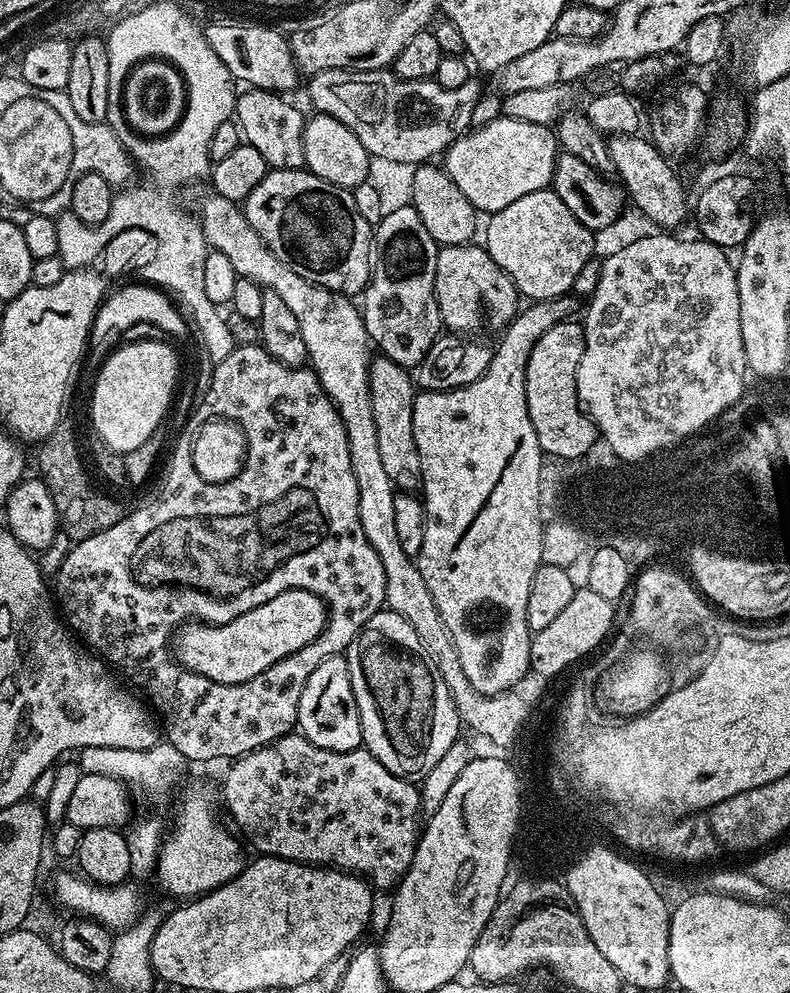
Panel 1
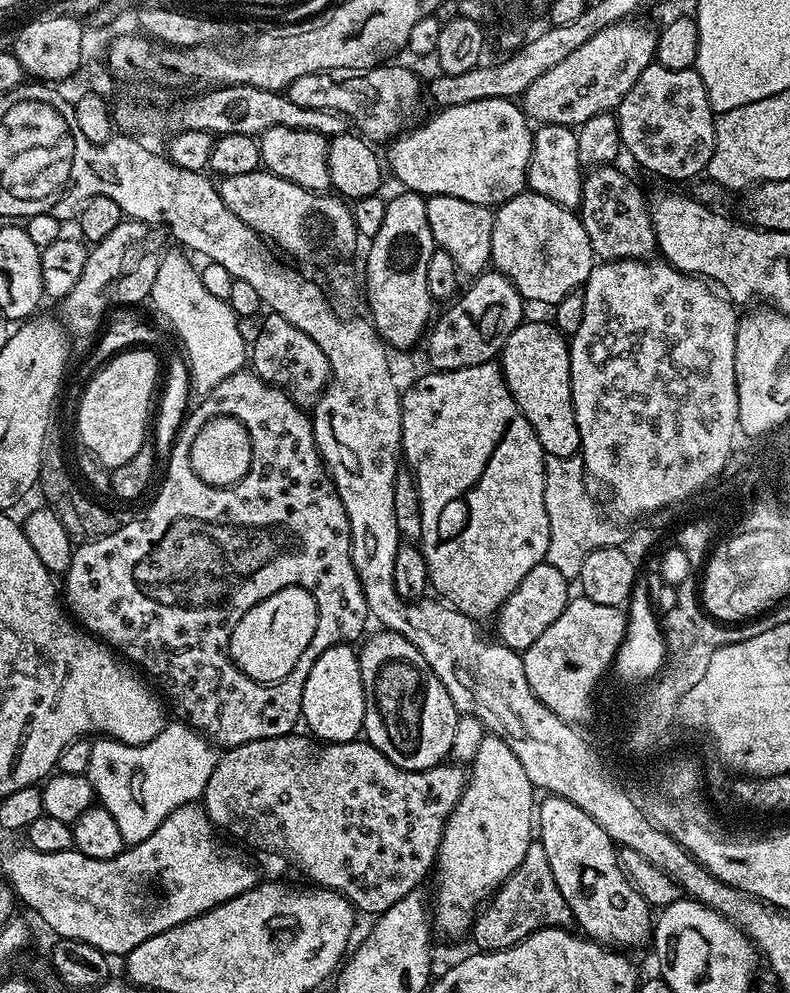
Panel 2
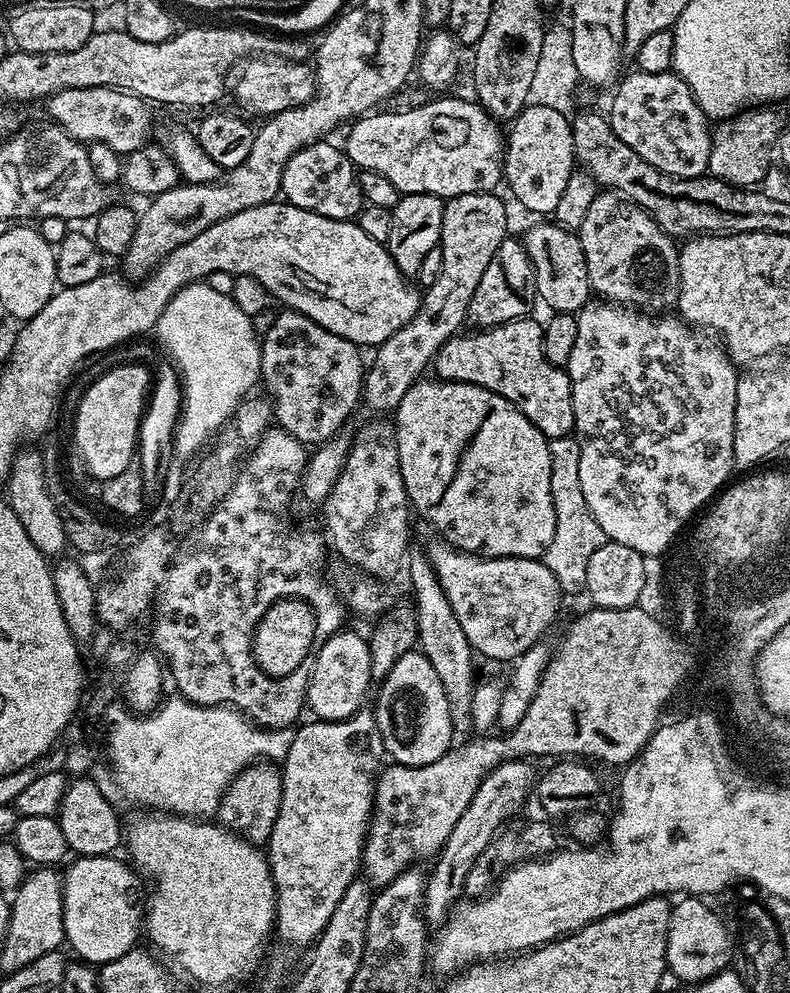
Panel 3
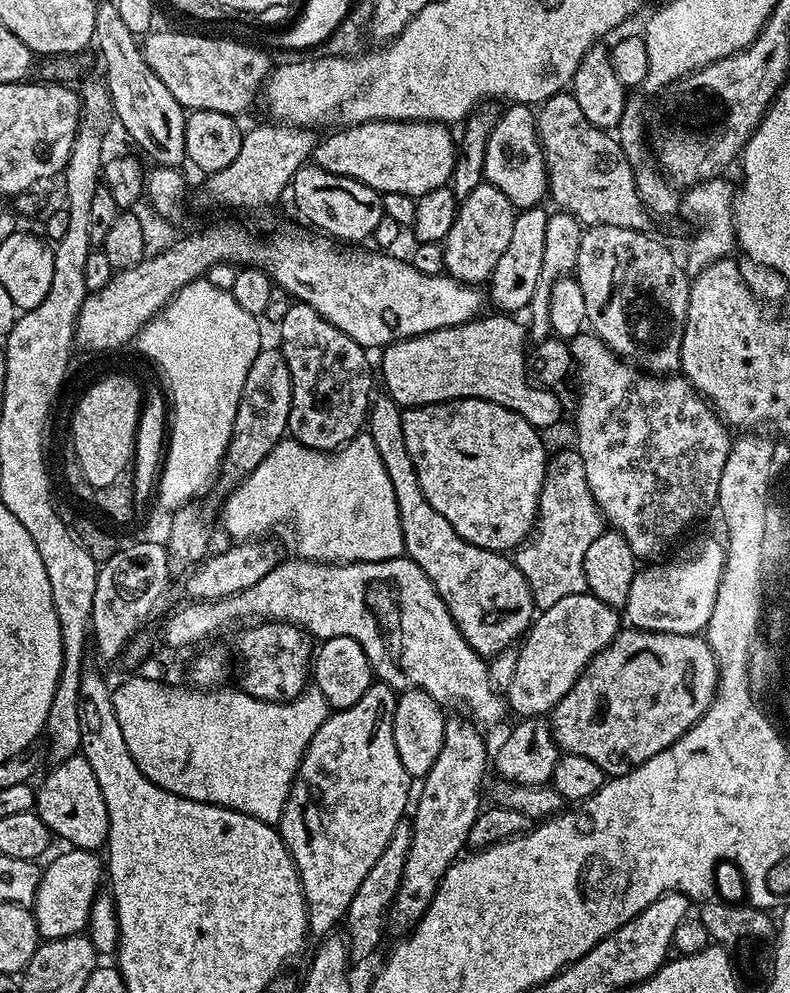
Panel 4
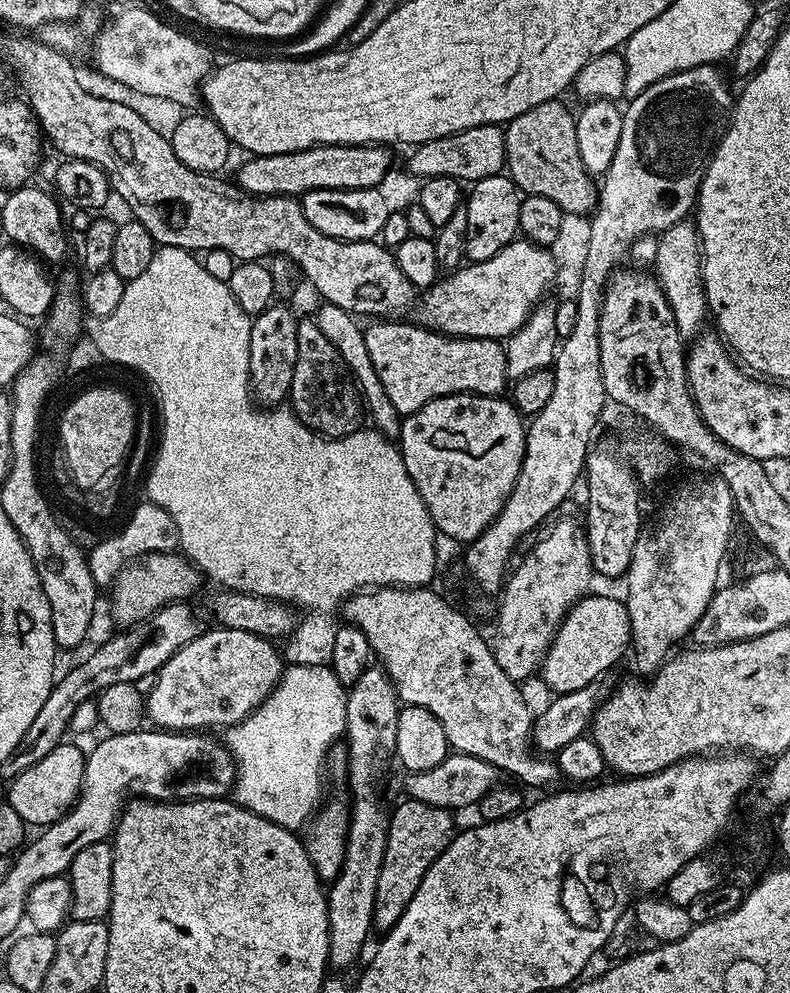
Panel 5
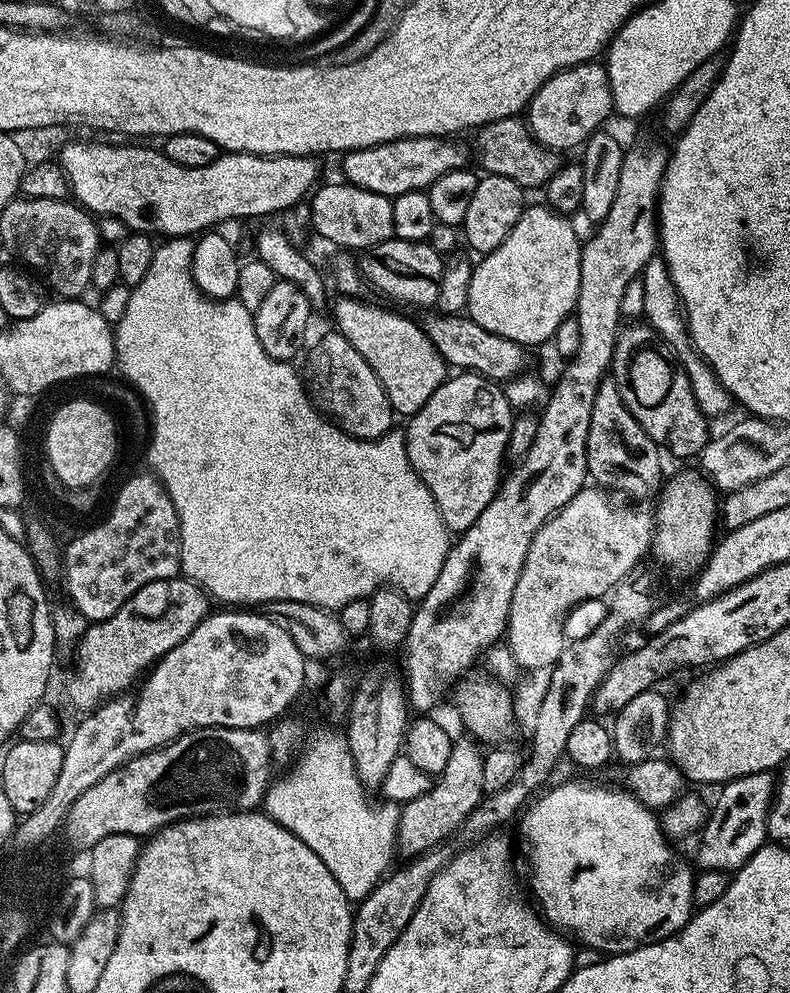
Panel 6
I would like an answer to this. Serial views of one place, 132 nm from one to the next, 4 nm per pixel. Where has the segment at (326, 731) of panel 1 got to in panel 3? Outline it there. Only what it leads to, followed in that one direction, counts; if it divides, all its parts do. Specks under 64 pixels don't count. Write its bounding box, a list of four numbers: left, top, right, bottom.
[307,630,374,721]

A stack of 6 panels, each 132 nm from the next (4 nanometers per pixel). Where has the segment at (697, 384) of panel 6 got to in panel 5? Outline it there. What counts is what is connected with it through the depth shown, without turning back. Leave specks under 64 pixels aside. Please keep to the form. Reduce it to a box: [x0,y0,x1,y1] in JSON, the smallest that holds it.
[654,218,709,338]

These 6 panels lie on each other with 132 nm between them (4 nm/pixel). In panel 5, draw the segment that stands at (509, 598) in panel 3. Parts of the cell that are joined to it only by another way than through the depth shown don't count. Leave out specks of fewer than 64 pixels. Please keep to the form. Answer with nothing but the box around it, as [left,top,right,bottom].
[314,302,401,438]

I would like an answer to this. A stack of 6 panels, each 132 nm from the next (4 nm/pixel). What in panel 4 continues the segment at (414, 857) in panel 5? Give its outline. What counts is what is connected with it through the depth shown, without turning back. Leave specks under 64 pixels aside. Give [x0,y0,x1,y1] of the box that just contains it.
[346,822,413,961]

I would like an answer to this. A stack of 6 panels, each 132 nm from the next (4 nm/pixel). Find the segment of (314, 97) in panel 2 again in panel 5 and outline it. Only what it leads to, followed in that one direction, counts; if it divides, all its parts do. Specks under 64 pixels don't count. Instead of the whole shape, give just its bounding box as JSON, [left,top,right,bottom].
[90,6,214,104]

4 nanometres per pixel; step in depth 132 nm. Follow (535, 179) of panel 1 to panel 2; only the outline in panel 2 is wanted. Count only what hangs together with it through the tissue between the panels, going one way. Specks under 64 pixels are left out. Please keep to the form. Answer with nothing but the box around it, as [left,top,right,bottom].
[386,98,533,206]

